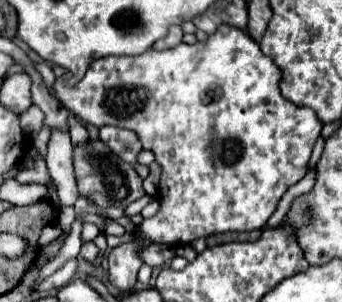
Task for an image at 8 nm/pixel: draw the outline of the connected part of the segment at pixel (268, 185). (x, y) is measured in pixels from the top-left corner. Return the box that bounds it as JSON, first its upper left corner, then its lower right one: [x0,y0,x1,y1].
[54,24,322,246]

